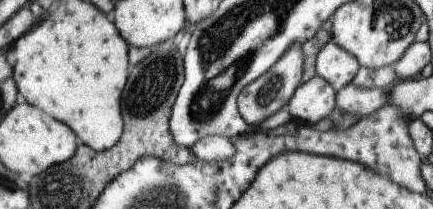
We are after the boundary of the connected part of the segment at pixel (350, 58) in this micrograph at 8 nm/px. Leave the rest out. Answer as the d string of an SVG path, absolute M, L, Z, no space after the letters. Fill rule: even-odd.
M333 40L321 49L316 60L316 74L325 78L337 92L353 83L362 67L355 56Z

